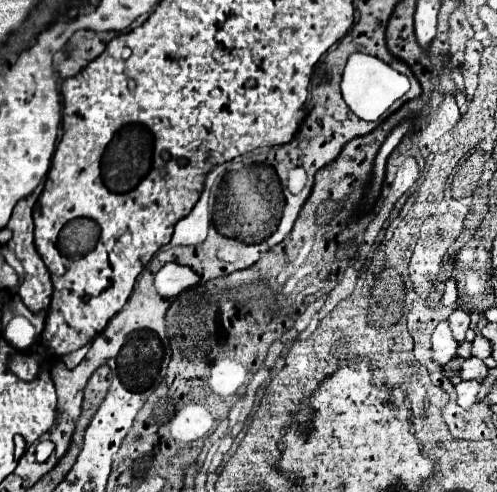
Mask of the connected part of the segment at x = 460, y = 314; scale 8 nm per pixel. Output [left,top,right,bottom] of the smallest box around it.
[448,309,470,341]

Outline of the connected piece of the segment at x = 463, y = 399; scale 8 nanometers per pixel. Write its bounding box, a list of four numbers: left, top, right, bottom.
[456,381,480,409]

